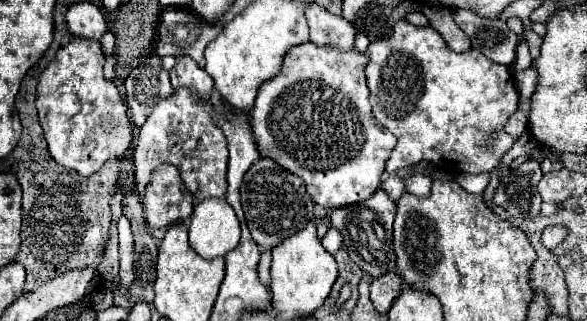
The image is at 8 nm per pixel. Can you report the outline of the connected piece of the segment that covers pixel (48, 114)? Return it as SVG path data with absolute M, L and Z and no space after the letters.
M72 38L62 46L38 80L36 108L50 156L64 168L92 176L112 158L124 158L132 142L132 122L116 84L102 74L104 54L100 42Z

